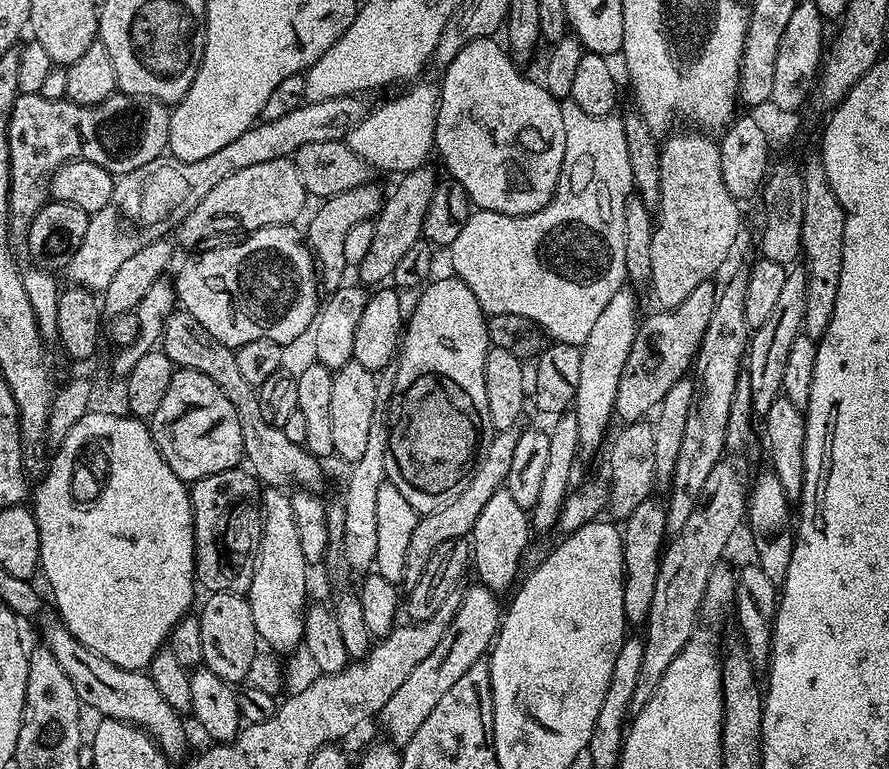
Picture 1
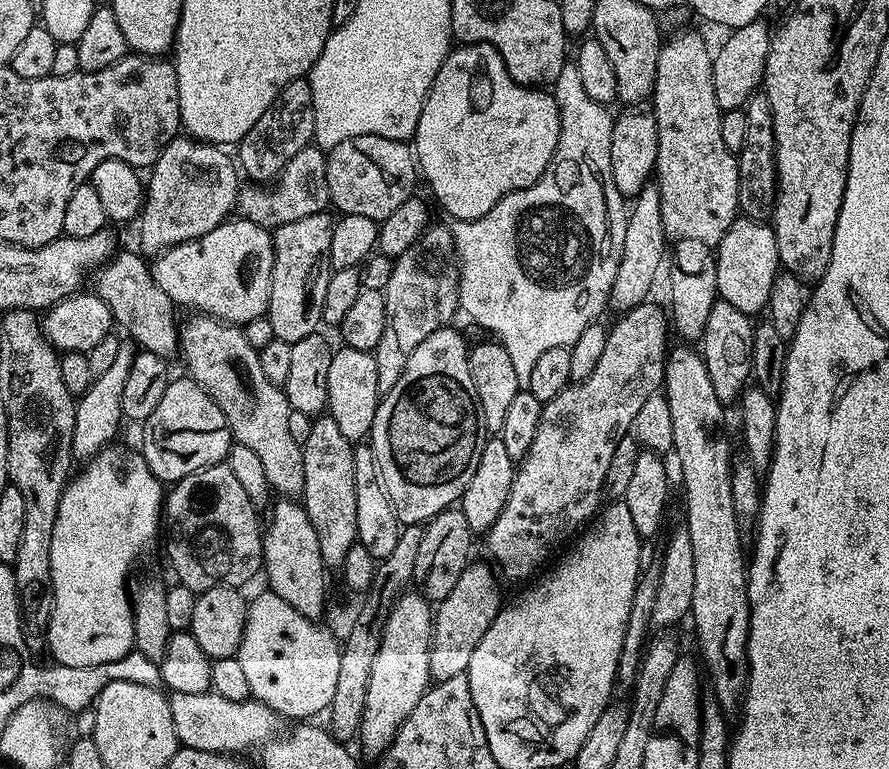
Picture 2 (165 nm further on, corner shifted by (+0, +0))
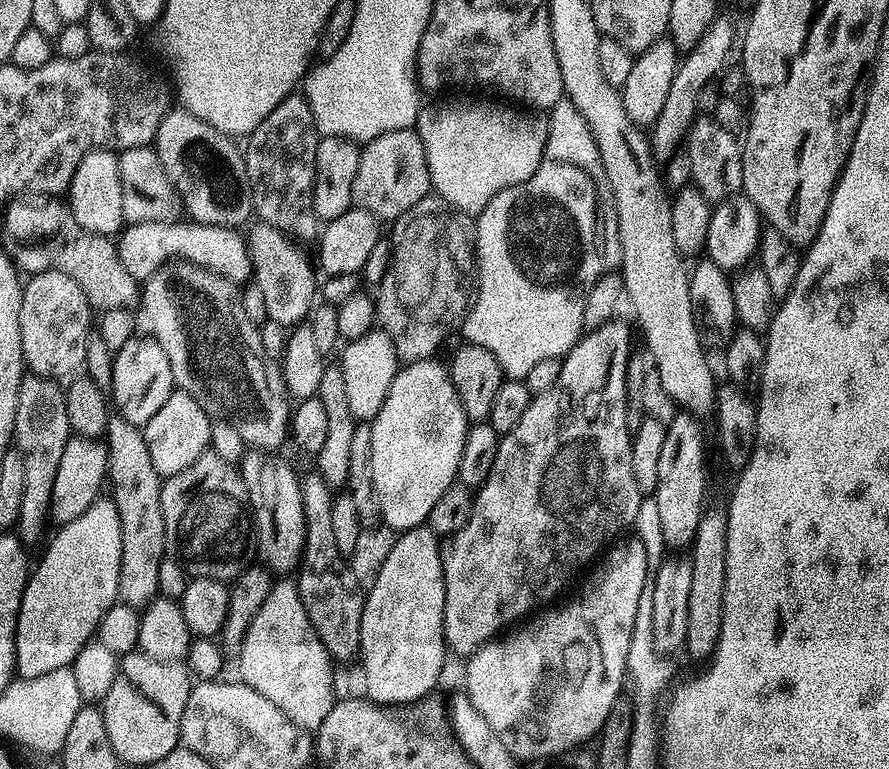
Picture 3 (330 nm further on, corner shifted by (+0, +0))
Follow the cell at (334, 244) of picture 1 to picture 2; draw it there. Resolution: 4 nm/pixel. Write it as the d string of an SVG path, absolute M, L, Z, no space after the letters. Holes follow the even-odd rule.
M327 211L319 212L318 214L310 214L306 218L298 218L298 222L286 222L281 228L275 229L272 232L272 249L274 250L274 266L272 267L272 277L270 278L270 286L268 287L268 311L266 313L270 326L274 326L274 334L276 339L286 342L292 345L294 342L298 342L302 338L307 336L317 335L318 329L321 327L324 315L322 314L322 306L326 302L326 286L328 285L328 279L332 277L333 266L330 262L330 234L332 233L332 225L334 223L333 217L328 217Z

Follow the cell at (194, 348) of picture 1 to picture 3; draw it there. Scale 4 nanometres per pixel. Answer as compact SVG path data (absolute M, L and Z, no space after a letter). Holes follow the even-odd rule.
M13 198L8 201L6 211L8 211L4 216L4 236L8 239L6 251L14 258L21 273L35 274L58 270L58 274L66 274L74 282L78 282L82 294L86 294L90 306L97 313L115 308L132 310L135 309L135 304L137 307L141 303L141 285L128 273L126 266L122 266L122 258L118 258L116 240L78 226L71 208L63 199Z

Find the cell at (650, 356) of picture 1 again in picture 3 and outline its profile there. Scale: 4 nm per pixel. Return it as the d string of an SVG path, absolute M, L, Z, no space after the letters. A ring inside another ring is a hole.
M613 318L602 326L585 331L581 335L580 341L568 351L567 356L563 357L562 374L558 374L558 382L554 382L554 386L550 386L550 390L533 396L530 406L526 406L526 414L522 414L522 418L518 418L518 426L514 426L509 432L501 435L498 454L494 454L494 466L490 466L490 474L486 477L486 482L482 482L482 486L475 489L470 518L466 522L466 526L462 526L462 530L453 532L442 548L444 589L446 590L444 642L451 655L453 652L456 656L467 658L489 640L496 639L509 626L515 625L517 622L523 621L529 614L551 605L557 599L555 596L580 571L583 573L613 541L623 537L627 533L624 531L629 531L633 527L638 518L638 508L642 499L638 481L634 478L634 466L632 465L632 433L626 426L627 366L628 361L633 356L632 332L620 321L620 318Z

